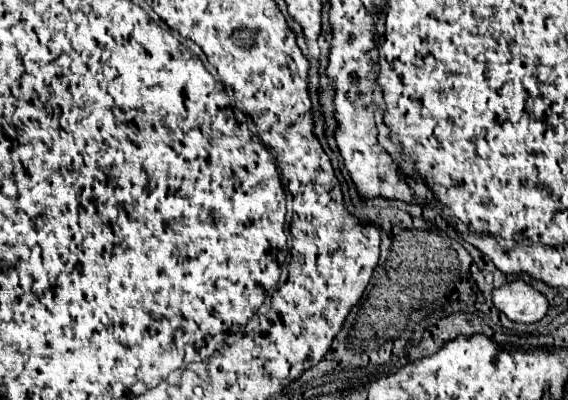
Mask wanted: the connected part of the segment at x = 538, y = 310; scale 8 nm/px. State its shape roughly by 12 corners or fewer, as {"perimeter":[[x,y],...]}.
{"perimeter":[[520,280],[492,290],[492,302],[518,324],[540,322],[546,298]]}

